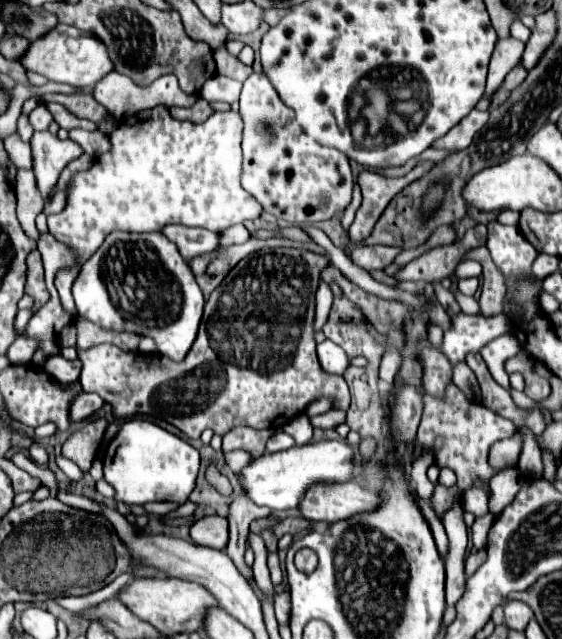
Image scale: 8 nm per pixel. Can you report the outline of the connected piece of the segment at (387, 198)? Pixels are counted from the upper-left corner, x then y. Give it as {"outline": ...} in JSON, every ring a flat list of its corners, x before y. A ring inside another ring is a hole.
{"outline":[[420,163,416,165,408,175,398,179,386,179,370,171,362,171,358,175,358,185,362,189,362,205,356,211,356,219,350,225,350,235,354,241,366,239,376,223,376,219,382,215,384,207,392,201,396,193,400,193,408,183,420,179,426,171,430,171,434,163]]}

